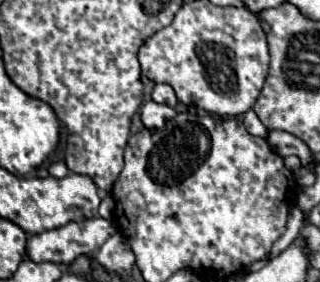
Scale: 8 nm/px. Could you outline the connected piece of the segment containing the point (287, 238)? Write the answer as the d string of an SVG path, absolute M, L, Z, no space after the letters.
M297 206L292 208L295 209L290 211L285 233L273 244L272 250L269 252L270 259L281 254L300 235L299 232L304 224L304 214L300 209L296 209Z

